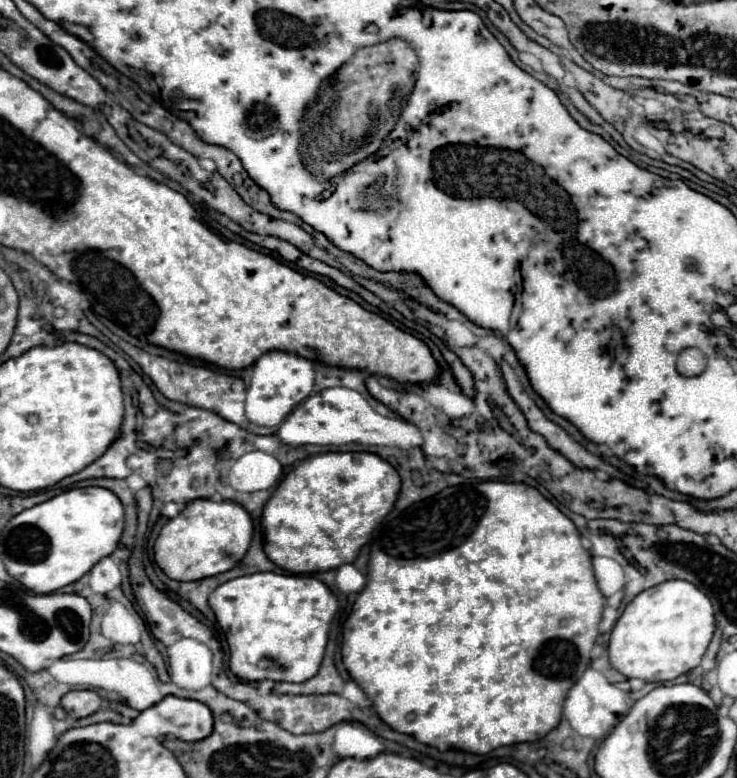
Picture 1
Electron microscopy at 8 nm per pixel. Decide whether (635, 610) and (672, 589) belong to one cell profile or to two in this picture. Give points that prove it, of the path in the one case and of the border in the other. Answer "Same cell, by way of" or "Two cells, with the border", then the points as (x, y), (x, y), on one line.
Same cell, by way of (657, 608)

